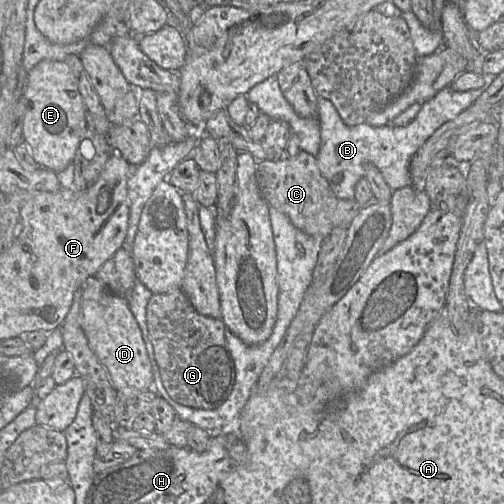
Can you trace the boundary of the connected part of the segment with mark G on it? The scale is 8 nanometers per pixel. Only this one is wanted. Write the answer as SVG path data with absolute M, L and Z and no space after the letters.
M181 288L153 294L146 307L148 333L163 385L176 402L198 409L221 406L236 381L234 360L227 346L226 326L219 318L196 311Z

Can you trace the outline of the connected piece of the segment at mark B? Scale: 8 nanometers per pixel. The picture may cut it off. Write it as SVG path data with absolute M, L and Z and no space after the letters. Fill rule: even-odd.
M451 85L447 86L432 99L422 103L415 119L403 127L392 124L375 127L367 122L347 126L332 102L319 97L317 117L321 127L321 142L316 158L320 172L335 196L343 200L354 200L356 184L365 177L368 164L377 167L392 191L411 186L409 165L415 153L437 129L470 108L482 93L483 88L456 91ZM337 174L343 175L339 183L333 180Z

